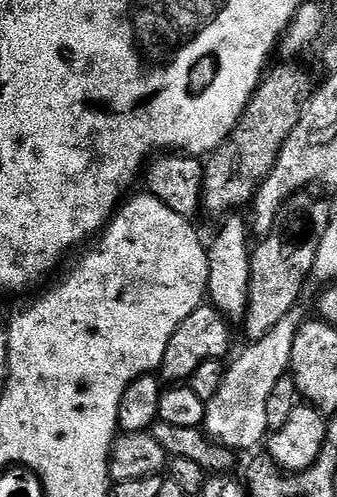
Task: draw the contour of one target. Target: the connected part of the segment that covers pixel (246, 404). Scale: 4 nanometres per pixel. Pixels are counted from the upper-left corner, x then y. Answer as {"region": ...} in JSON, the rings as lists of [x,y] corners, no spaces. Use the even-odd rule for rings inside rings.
{"region":[[[299,311],[286,314],[266,338],[251,341],[248,349],[233,364],[227,365],[224,381],[218,388],[218,394],[207,401],[208,409],[204,415],[203,431],[225,448],[256,448],[265,443],[269,435],[266,422],[266,402],[278,378],[289,375],[294,354],[294,338],[300,330],[302,317]]]}

